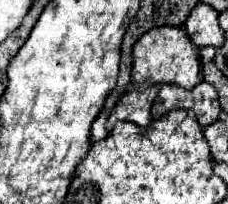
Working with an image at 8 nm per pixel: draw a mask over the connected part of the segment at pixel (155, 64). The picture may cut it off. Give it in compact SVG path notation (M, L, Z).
M154 27L144 33L134 45L134 67L132 83L138 91L144 91L152 85L180 85L184 89L194 89L202 81L200 73L200 49L192 45L182 27Z

